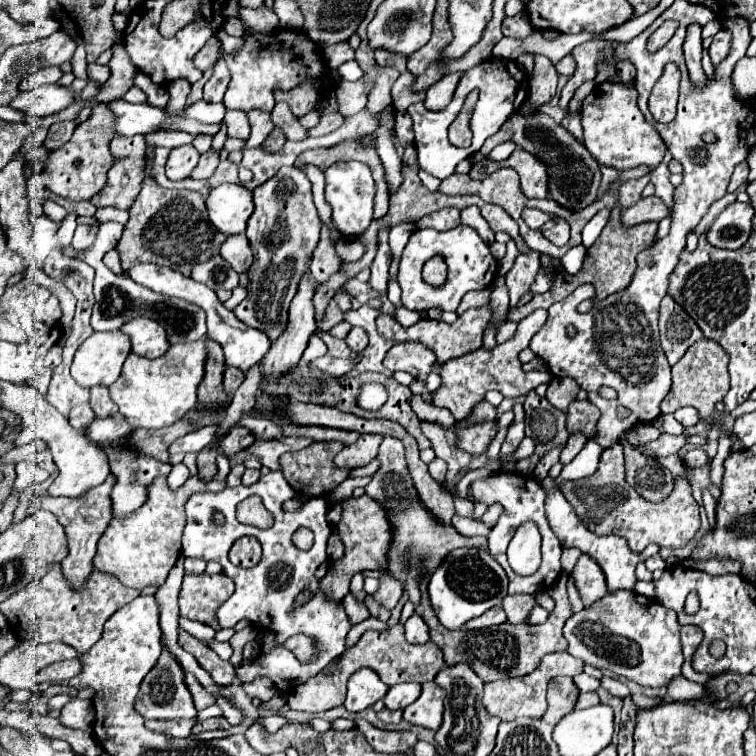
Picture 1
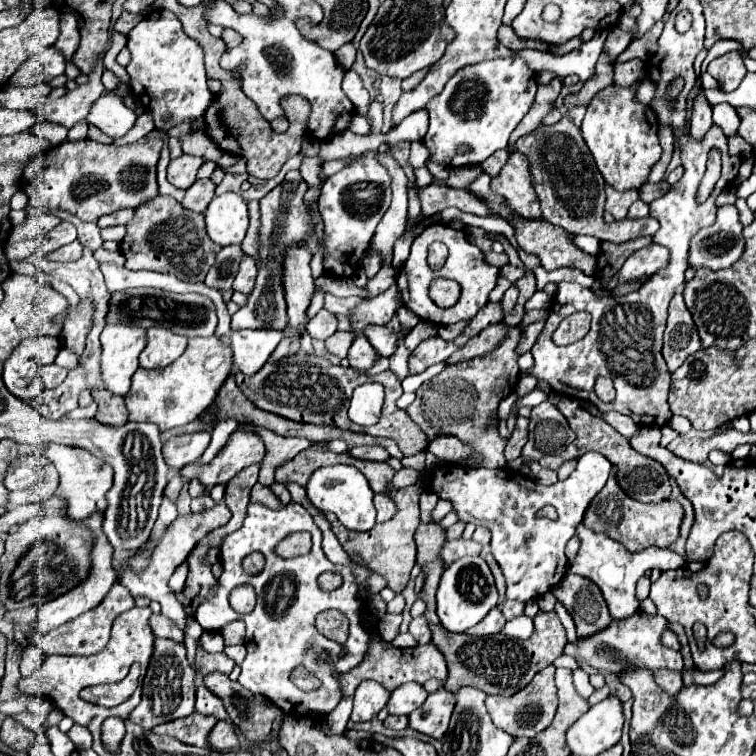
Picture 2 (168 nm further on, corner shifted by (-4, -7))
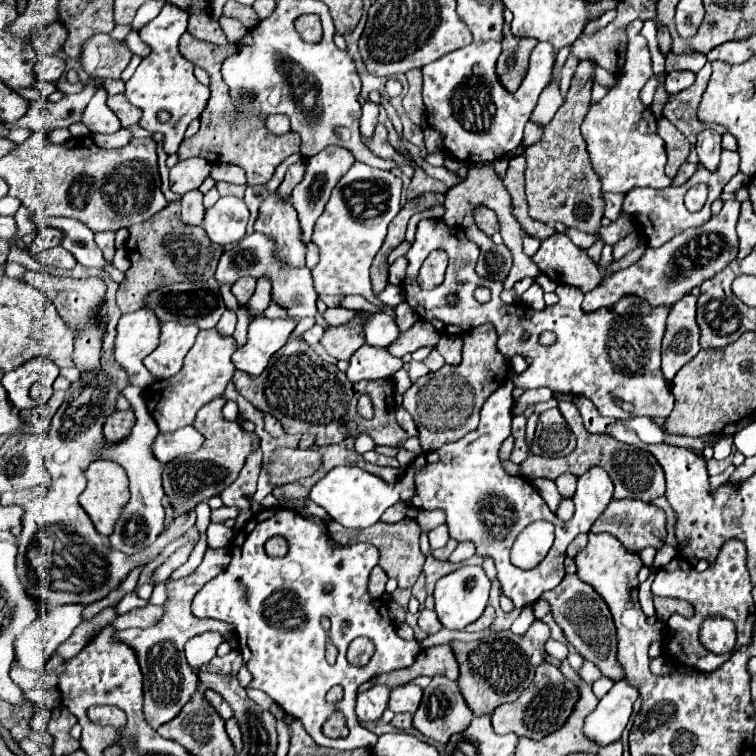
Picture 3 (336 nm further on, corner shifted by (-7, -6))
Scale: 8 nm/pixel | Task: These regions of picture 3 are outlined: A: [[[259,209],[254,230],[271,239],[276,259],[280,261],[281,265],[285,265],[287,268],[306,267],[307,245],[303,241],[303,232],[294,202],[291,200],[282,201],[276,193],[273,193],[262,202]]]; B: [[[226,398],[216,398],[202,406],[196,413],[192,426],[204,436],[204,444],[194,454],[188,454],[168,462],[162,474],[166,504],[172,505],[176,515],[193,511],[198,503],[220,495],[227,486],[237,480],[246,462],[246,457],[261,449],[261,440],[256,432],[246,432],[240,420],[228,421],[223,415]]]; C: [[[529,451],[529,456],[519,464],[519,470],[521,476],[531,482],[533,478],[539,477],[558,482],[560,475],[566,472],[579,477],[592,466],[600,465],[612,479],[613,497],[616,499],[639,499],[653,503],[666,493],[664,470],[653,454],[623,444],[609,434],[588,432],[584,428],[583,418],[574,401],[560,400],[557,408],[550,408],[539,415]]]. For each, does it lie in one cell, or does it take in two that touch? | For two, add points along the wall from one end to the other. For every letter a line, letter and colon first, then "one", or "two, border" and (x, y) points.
A: one
B: one
C: two, border (558, 407), (557, 409), (575, 436), (575, 446), (565, 455), (546, 456), (530, 453)

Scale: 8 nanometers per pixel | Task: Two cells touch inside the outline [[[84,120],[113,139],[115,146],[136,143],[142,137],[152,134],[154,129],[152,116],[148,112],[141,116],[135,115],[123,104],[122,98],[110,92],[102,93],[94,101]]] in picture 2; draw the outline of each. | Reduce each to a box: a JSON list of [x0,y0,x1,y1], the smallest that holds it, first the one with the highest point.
[[84,92,137,140],[113,112,154,146]]

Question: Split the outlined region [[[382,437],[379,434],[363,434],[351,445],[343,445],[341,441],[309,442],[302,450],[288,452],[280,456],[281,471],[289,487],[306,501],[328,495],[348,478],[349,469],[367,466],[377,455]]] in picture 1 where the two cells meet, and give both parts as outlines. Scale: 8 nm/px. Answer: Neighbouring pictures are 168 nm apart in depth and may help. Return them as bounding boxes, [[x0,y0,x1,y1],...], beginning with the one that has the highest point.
[[334,434,382,469],[279,441,348,501]]

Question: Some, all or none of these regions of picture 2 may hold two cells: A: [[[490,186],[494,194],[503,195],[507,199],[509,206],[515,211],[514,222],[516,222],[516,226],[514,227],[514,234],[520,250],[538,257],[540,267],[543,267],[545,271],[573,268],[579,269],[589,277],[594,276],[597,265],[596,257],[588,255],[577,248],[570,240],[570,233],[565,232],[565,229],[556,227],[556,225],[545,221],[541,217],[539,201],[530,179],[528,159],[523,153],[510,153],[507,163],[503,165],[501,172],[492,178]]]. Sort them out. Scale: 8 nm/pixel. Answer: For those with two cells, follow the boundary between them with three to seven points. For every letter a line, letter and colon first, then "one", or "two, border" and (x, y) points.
A: two, border (515, 214), (523, 218), (541, 218)

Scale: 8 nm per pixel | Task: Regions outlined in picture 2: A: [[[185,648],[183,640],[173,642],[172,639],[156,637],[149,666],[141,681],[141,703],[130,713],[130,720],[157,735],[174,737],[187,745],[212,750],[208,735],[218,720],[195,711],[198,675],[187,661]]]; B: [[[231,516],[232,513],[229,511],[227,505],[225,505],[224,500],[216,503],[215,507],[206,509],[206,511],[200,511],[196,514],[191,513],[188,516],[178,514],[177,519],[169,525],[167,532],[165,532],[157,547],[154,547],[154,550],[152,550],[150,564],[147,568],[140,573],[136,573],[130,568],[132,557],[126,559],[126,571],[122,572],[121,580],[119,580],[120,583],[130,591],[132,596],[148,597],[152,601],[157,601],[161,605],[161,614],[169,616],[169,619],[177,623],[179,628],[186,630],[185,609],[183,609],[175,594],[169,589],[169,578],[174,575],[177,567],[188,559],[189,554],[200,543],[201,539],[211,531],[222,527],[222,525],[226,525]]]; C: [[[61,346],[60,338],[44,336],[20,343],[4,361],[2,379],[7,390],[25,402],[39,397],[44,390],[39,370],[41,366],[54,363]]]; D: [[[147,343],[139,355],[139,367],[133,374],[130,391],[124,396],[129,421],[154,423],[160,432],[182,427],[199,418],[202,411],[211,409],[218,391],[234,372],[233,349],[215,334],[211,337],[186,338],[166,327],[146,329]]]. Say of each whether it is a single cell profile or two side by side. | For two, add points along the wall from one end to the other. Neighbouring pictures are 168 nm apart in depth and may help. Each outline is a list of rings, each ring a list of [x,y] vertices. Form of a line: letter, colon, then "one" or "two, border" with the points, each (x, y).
A: two, border (194, 711), (184, 717), (157, 724), (151, 729)
B: one
C: one
D: two, border (188, 338), (183, 352), (166, 366), (153, 369), (139, 367)

